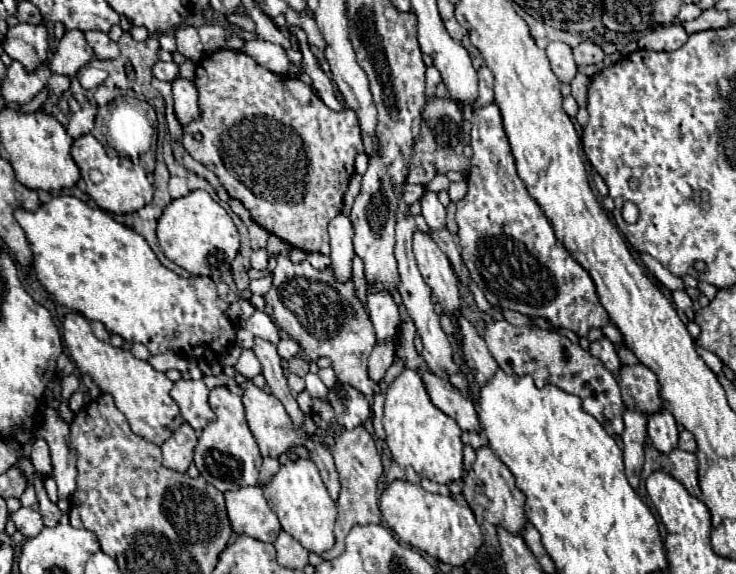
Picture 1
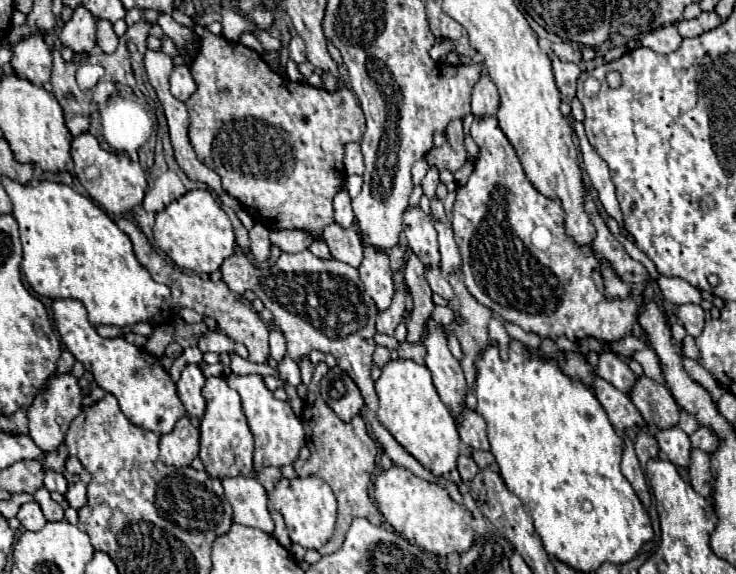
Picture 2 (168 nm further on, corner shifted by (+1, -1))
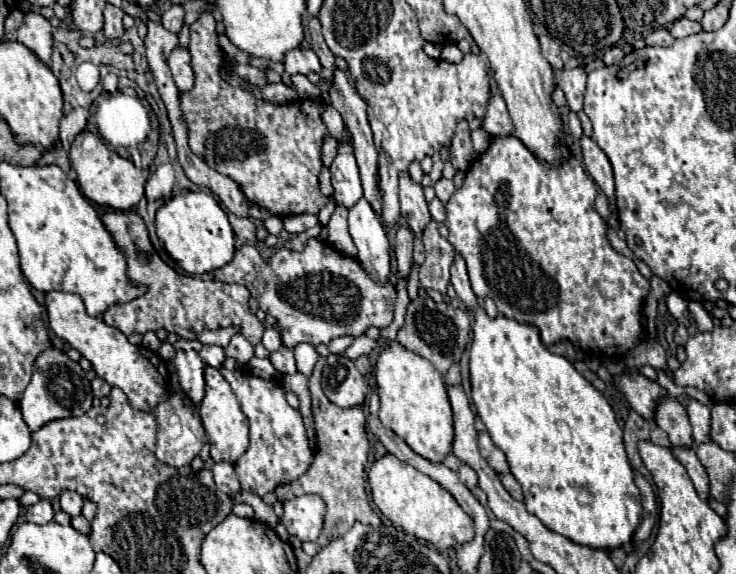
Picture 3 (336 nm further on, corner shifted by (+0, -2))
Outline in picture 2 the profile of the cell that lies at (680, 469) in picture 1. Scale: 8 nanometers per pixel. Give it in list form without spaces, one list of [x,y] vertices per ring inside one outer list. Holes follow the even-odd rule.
[[[692,450],[692,464],[688,468],[690,484],[700,496],[712,494],[712,472],[710,472],[710,454],[704,450]]]

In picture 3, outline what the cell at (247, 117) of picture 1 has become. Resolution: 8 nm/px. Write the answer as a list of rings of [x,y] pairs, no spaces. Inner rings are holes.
[[[203,13],[191,27],[191,67],[195,73],[195,85],[191,91],[181,93],[181,109],[183,119],[189,127],[189,147],[191,151],[201,157],[211,169],[219,171],[221,175],[231,177],[249,203],[267,209],[271,215],[281,219],[291,215],[311,213],[317,215],[327,203],[319,189],[319,171],[321,163],[321,145],[323,139],[329,137],[329,131],[323,123],[323,107],[321,99],[297,99],[291,103],[271,103],[265,99],[257,99],[253,93],[241,87],[233,87],[221,75],[223,67],[223,49],[219,47],[219,35],[215,31],[215,19],[211,13]]]

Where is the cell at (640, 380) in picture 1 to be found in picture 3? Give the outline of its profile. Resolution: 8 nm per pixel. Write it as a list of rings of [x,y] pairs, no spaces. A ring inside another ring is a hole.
[[[663,397],[655,407],[655,423],[669,435],[671,445],[691,447],[691,425],[685,407],[677,399]]]

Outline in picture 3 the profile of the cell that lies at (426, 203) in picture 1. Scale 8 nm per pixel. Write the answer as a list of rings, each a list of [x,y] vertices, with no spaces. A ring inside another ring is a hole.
[[[457,253],[451,267],[451,285],[455,287],[459,299],[475,311],[473,343],[469,353],[473,403],[493,443],[505,453],[509,469],[523,489],[523,503],[527,511],[537,515],[547,529],[593,551],[615,551],[629,543],[641,525],[643,505],[623,447],[623,431],[605,395],[579,375],[565,357],[549,353],[535,327],[521,325],[501,315],[497,319],[489,319],[471,291],[465,259]]]

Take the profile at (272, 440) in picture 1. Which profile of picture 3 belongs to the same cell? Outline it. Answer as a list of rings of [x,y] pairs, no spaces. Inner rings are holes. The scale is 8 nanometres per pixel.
[[[221,367],[221,375],[229,381],[251,427],[251,433],[249,433],[251,445],[247,453],[235,463],[235,471],[239,475],[241,487],[245,491],[251,491],[263,497],[265,493],[273,491],[277,485],[283,485],[303,475],[313,461],[313,451],[309,449],[303,417],[297,409],[293,409],[285,401],[285,391],[281,389],[281,385],[269,379],[261,379],[245,369],[227,371]]]

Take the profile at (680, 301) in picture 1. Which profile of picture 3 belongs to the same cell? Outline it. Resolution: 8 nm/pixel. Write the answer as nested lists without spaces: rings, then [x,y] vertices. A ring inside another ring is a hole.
[[[699,301],[689,303],[689,313],[691,313],[691,319],[693,319],[697,331],[713,331],[713,321]]]

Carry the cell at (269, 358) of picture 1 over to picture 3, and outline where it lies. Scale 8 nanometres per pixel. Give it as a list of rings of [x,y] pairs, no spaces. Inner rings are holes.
[[[109,211],[103,217],[105,227],[109,229],[115,243],[127,253],[127,277],[131,283],[145,285],[149,291],[125,305],[113,305],[103,313],[103,321],[111,327],[117,327],[127,337],[131,333],[147,333],[157,329],[167,329],[169,333],[177,333],[183,339],[197,339],[203,329],[217,329],[233,325],[251,345],[259,345],[265,325],[251,313],[247,301],[249,291],[243,285],[229,285],[215,281],[211,277],[197,275],[181,275],[171,269],[153,249],[147,227],[143,219],[135,211]]]

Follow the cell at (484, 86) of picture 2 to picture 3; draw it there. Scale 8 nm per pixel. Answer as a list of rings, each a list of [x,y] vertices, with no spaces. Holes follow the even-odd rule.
[[[491,95],[489,103],[485,107],[485,115],[483,115],[483,125],[481,125],[489,135],[511,135],[513,125],[511,125],[511,117],[507,113],[505,101],[501,95]]]

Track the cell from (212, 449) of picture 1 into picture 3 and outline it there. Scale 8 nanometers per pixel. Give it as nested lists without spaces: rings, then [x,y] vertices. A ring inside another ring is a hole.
[[[205,367],[205,397],[201,401],[199,415],[205,427],[205,435],[211,443],[211,459],[215,463],[237,463],[237,459],[249,449],[249,421],[245,419],[245,413],[241,411],[241,405],[237,403],[229,383],[213,367]]]

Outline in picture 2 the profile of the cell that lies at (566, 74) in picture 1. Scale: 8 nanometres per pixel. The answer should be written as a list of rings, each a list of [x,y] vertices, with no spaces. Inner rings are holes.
[[[552,58],[552,66],[554,66],[554,78],[556,78],[556,86],[560,90],[562,96],[566,96],[568,100],[572,100],[576,96],[576,80],[580,76],[580,66],[572,64],[572,62],[562,62],[560,58]]]

